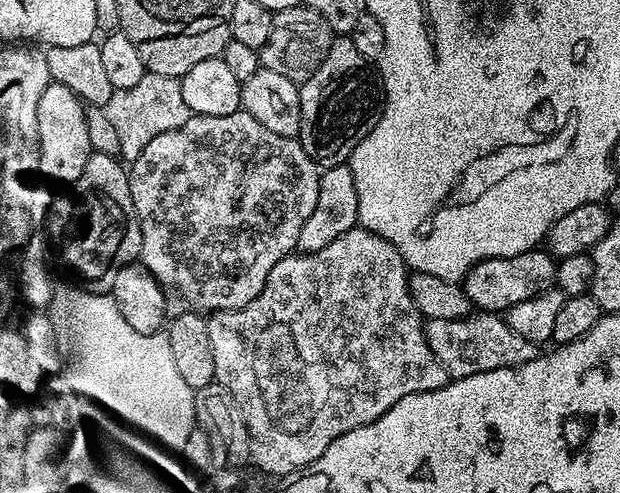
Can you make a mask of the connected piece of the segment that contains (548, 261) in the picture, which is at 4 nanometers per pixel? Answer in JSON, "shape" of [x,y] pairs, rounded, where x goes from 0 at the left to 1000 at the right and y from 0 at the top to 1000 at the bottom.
{"shape":[[[860,505],[848,513],[835,513],[829,521],[797,521],[795,525],[779,525],[771,529],[752,554],[745,568],[745,580],[752,602],[761,613],[763,625],[773,627],[781,635],[813,635],[819,625],[835,619],[835,611],[848,611],[876,590],[885,590],[897,572],[898,527],[892,523],[882,507]]]}

